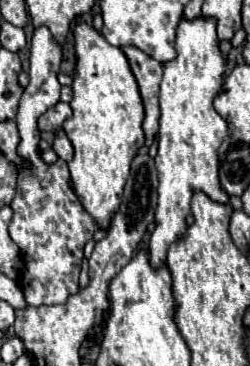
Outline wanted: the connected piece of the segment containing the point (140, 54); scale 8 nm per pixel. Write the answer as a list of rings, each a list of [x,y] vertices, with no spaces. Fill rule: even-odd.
[[[126,47],[124,53],[130,61],[132,73],[138,81],[140,95],[144,101],[146,117],[144,117],[142,129],[146,133],[146,147],[150,147],[158,131],[158,117],[160,117],[158,93],[160,93],[160,81],[162,81],[162,65],[156,59],[150,59],[150,55],[146,55],[144,51],[136,47]]]

